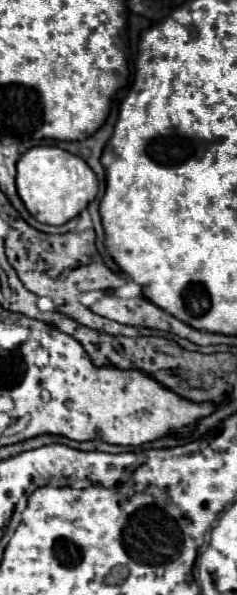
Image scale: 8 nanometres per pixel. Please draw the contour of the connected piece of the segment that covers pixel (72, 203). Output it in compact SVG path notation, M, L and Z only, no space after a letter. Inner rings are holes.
M36 146L30 148L16 166L18 196L22 198L26 210L42 224L60 226L78 216L98 194L98 180L90 166L56 146Z

